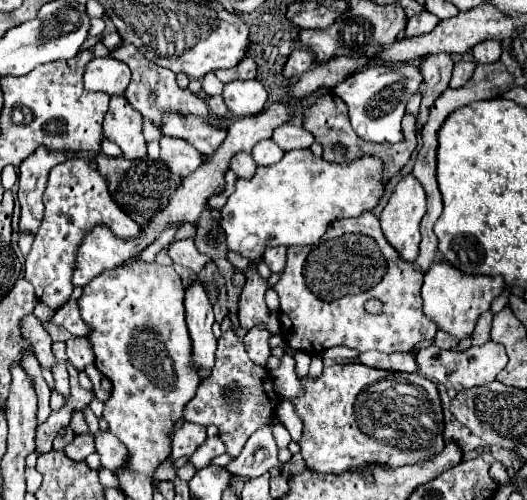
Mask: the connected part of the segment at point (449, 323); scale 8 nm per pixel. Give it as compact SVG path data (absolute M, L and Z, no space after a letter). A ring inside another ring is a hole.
M446 261L436 263L426 275L422 285L422 299L424 299L424 315L430 317L440 331L446 331L454 339L462 341L472 335L478 317L490 309L490 303L502 293L504 283L498 277L474 277L462 275L460 271L452 269Z

